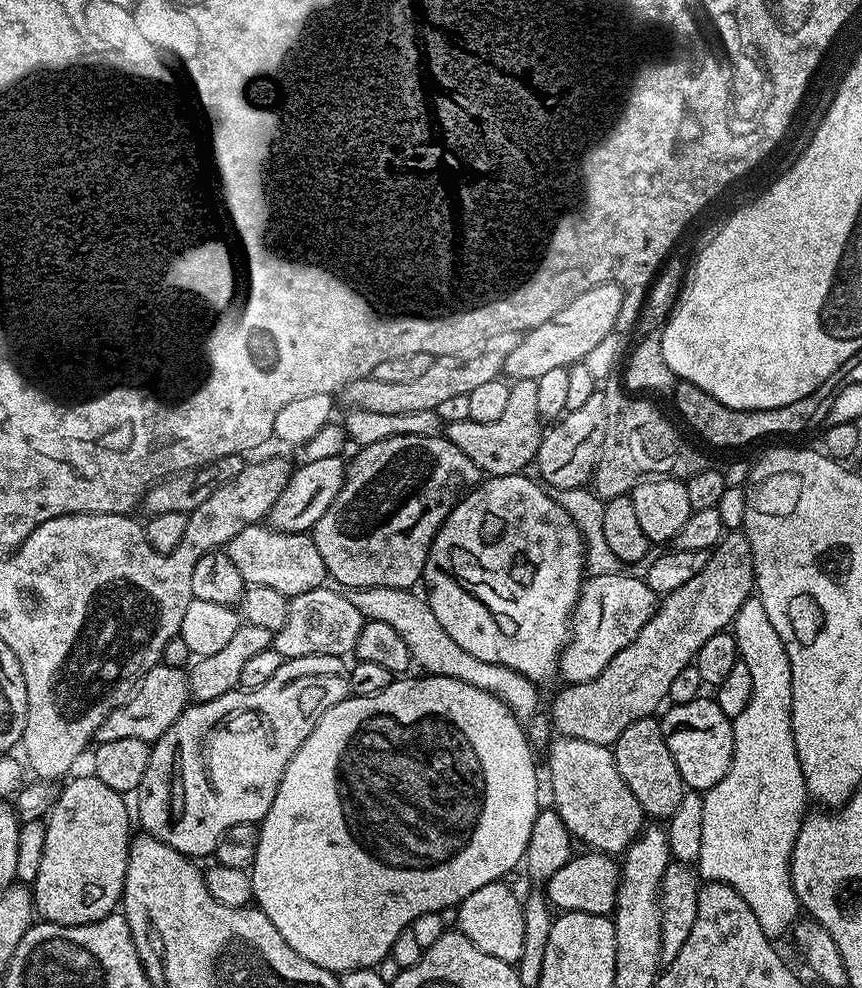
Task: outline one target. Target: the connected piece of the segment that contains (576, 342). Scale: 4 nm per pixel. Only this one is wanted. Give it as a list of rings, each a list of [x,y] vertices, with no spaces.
[[[599,284],[578,294],[566,307],[542,322],[542,326],[530,328],[520,336],[518,346],[514,346],[514,350],[510,350],[504,359],[503,375],[512,382],[536,381],[550,370],[581,363],[586,354],[590,354],[590,350],[606,338],[606,334],[617,331],[623,301],[624,291],[616,284]]]

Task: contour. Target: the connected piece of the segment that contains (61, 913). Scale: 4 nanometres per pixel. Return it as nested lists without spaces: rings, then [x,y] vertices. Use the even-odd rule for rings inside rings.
[[[95,774],[80,776],[77,780],[69,779],[68,785],[60,788],[60,797],[54,802],[51,812],[46,817],[46,850],[42,850],[42,866],[38,869],[38,878],[30,885],[32,893],[32,902],[34,912],[41,921],[49,924],[61,924],[62,926],[78,926],[79,924],[93,924],[98,922],[104,916],[111,916],[117,911],[124,894],[124,883],[126,882],[126,866],[128,865],[128,845],[130,835],[128,836],[128,812],[130,816],[130,804],[128,804],[121,793],[110,790],[106,782],[102,782]]]

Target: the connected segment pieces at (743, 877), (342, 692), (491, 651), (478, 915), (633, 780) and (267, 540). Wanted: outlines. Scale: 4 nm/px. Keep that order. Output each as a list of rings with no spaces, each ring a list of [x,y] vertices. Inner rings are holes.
[[[755,594],[749,596],[746,602],[742,602],[742,610],[738,610],[738,614],[732,619],[730,633],[736,640],[736,649],[739,652],[739,663],[745,664],[750,670],[751,679],[754,685],[754,694],[750,694],[750,706],[746,706],[746,710],[742,710],[742,714],[738,714],[732,720],[734,750],[732,751],[730,770],[726,770],[726,778],[722,778],[722,782],[718,782],[714,787],[703,793],[702,850],[698,854],[696,861],[694,861],[694,864],[698,869],[698,876],[701,881],[714,884],[725,884],[734,890],[738,890],[738,894],[742,894],[742,898],[746,898],[746,906],[750,906],[750,910],[754,910],[754,918],[758,918],[758,926],[762,926],[762,930],[768,935],[768,937],[777,938],[776,936],[782,935],[787,928],[789,931],[789,929],[795,925],[802,912],[798,898],[794,894],[794,886],[790,882],[790,858],[792,857],[792,851],[794,850],[794,842],[798,838],[800,823],[804,821],[806,809],[809,807],[807,804],[810,804],[808,787],[804,781],[802,766],[798,762],[798,750],[794,750],[790,658],[786,654],[786,646],[782,646],[782,638],[778,638],[778,630],[774,630],[774,626],[770,626],[770,618],[766,618],[766,610],[762,610],[760,597]]]
[[[303,656],[302,658],[285,660],[284,665],[275,672],[274,678],[270,678],[270,682],[262,682],[262,686],[227,692],[222,694],[222,698],[189,703],[174,722],[174,726],[170,726],[170,730],[166,730],[166,734],[159,736],[151,745],[152,753],[150,754],[150,762],[146,762],[146,774],[142,774],[140,787],[134,793],[134,799],[136,799],[136,804],[134,800],[134,812],[135,815],[136,812],[140,815],[140,824],[144,827],[141,829],[147,835],[166,842],[166,846],[178,850],[183,856],[200,858],[196,856],[211,857],[215,853],[222,834],[226,834],[226,830],[230,830],[230,826],[238,826],[238,822],[250,822],[259,825],[274,802],[274,794],[278,794],[280,779],[290,762],[290,758],[294,758],[294,754],[298,754],[302,742],[306,742],[306,738],[310,738],[314,726],[318,726],[318,718],[322,718],[322,714],[326,714],[326,710],[330,710],[330,706],[348,699],[350,695],[350,668],[348,664],[344,665],[344,663],[345,661],[339,656]]]
[[[528,474],[519,476],[488,476],[481,479],[475,488],[467,494],[461,495],[457,500],[452,513],[442,522],[434,542],[430,546],[430,554],[426,558],[426,566],[422,577],[423,587],[428,587],[426,599],[428,605],[434,610],[434,618],[442,622],[442,630],[466,650],[466,654],[474,654],[474,658],[482,658],[482,662],[494,662],[502,666],[510,666],[510,670],[518,670],[538,682],[548,680],[558,672],[559,652],[567,643],[570,634],[570,623],[572,611],[576,607],[580,590],[584,586],[586,579],[586,569],[584,567],[584,547],[583,536],[578,530],[576,523],[550,498],[543,490],[543,487],[535,479],[528,477]]]
[[[495,880],[486,886],[481,886],[470,894],[461,904],[454,909],[456,915],[455,931],[460,932],[478,950],[490,954],[490,958],[498,958],[502,962],[513,966],[519,965],[522,958],[522,944],[526,942],[526,926],[522,922],[524,905],[521,897],[516,897],[514,889],[504,880]]]
[[[651,716],[631,723],[616,740],[612,753],[618,774],[622,774],[622,782],[634,790],[634,798],[638,798],[645,817],[652,819],[653,816],[656,822],[668,821],[674,810],[678,810],[686,785],[682,774],[678,774],[678,766],[674,766],[674,758],[670,758],[660,720]]]
[[[261,522],[246,526],[242,534],[234,534],[234,538],[226,546],[226,551],[230,562],[238,566],[238,574],[242,574],[245,585],[270,586],[270,590],[278,590],[278,594],[289,598],[306,594],[306,590],[325,587],[328,571],[322,562],[322,554],[318,554],[318,546],[314,546],[311,535],[303,532],[279,532],[278,529]]]

